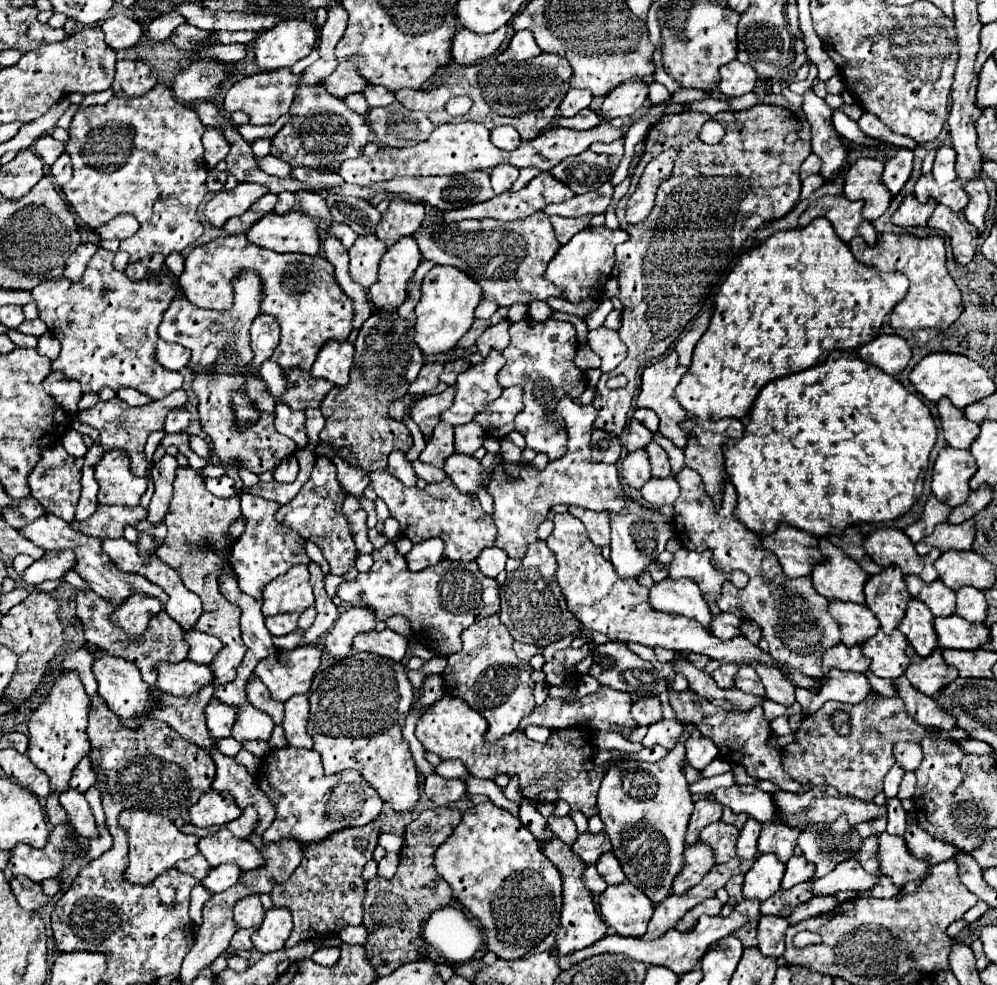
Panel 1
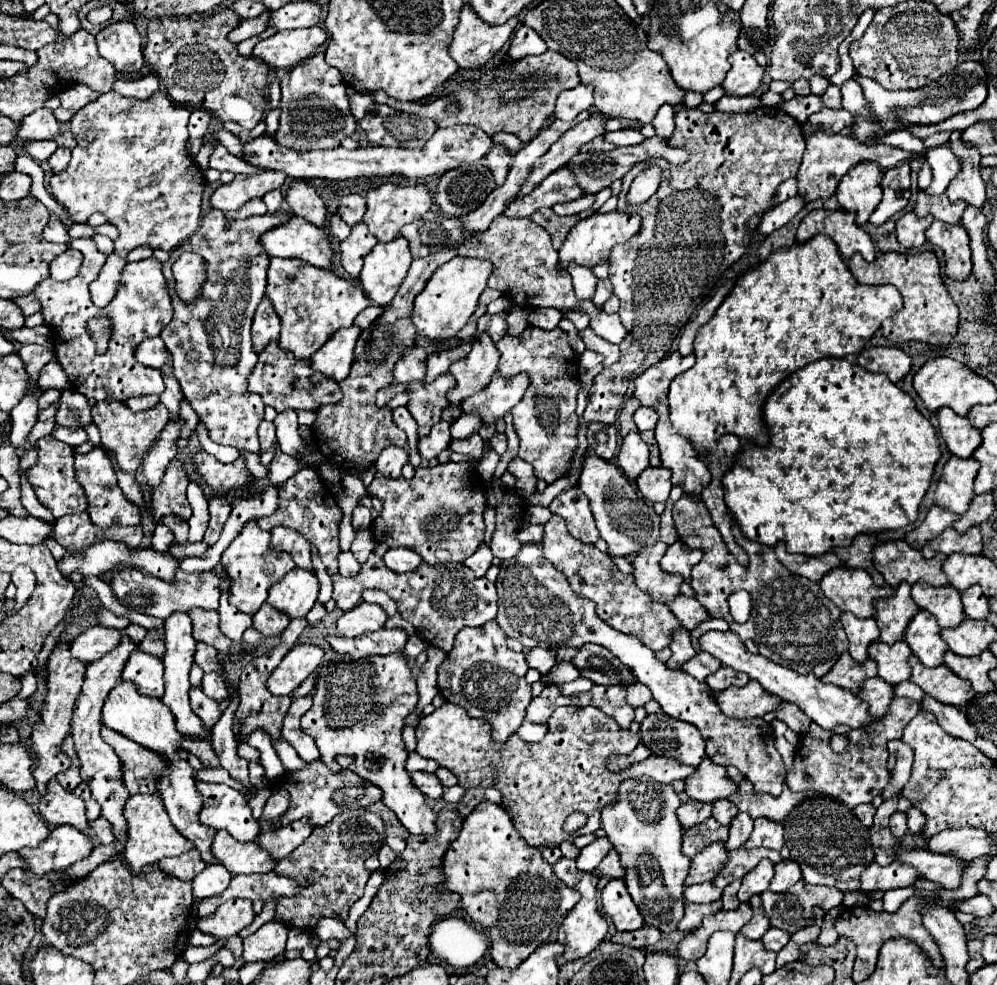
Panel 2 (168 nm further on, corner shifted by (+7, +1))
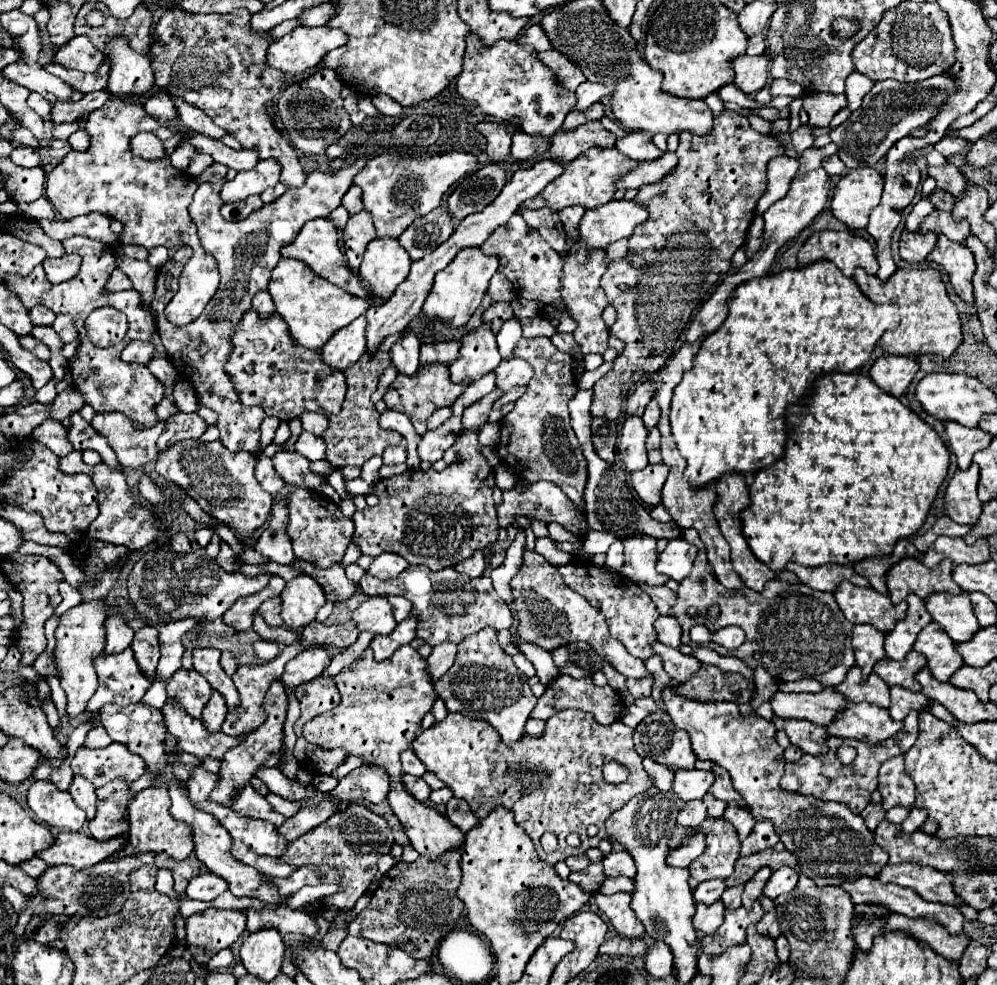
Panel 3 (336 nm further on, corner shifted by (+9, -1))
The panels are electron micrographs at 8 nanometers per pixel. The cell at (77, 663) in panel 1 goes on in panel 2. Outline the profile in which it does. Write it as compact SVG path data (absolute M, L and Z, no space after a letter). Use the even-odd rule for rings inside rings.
M89 627L83 631L69 647L71 655L75 655L81 663L91 663L95 659L101 659L107 651L119 645L119 629L107 629L107 627Z

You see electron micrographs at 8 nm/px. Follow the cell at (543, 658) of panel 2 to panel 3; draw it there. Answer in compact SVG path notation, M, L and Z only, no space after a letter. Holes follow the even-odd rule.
M521 653L513 655L513 663L515 663L515 667L517 667L519 671L523 671L527 677L533 677L533 675L535 675L535 669L533 669L533 665L529 665L529 661L527 661L525 655L521 655Z

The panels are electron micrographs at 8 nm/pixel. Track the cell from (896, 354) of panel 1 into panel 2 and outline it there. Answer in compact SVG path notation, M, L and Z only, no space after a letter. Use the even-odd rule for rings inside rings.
M869 347L857 355L857 363L867 371L885 373L893 383L899 383L911 369L911 357L899 347Z

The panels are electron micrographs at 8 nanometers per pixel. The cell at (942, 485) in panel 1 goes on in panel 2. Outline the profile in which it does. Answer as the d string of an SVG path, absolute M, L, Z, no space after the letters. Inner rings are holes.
M951 455L943 465L943 473L937 481L935 505L953 513L967 511L971 499L975 497L973 479L977 471L979 471L979 463L973 457L959 459L957 455Z

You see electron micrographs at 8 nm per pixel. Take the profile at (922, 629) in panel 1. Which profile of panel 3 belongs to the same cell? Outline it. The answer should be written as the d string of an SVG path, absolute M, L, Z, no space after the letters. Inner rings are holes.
M935 621L919 633L915 641L915 651L927 657L927 669L933 673L937 681L949 681L949 677L963 665L953 639Z

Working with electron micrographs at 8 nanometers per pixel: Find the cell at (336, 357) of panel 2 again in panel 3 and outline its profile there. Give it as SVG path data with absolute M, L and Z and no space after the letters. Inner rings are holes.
M365 317L355 319L345 329L339 329L323 347L323 361L335 369L347 369L359 361L359 357L367 351L365 341Z

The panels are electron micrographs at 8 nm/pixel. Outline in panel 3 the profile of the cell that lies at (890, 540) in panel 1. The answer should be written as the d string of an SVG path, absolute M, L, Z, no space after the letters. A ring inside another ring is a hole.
M903 559L887 573L887 587L893 605L907 599L909 593L925 599L931 593L953 593L959 595L961 587L951 577L953 561L945 559L939 567L927 569L919 559Z

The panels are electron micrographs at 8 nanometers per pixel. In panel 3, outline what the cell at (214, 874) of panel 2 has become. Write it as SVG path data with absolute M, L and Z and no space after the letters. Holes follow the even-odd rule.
M205 873L205 875L197 875L189 881L187 885L187 895L191 899L197 901L213 901L215 897L219 897L223 891L227 891L227 883L221 881L221 877L213 875L213 873Z

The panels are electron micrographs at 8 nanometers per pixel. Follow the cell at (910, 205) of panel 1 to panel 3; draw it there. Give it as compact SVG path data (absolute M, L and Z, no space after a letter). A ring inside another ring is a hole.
M905 233L899 241L899 255L907 263L923 263L929 255L929 251L937 245L935 233Z

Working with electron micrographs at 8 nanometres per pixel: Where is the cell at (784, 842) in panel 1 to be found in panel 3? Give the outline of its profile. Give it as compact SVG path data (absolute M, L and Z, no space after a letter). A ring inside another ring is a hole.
M757 821L753 831L749 833L749 837L741 843L741 857L775 847L775 843L779 843L779 839L773 829L773 823L771 821Z

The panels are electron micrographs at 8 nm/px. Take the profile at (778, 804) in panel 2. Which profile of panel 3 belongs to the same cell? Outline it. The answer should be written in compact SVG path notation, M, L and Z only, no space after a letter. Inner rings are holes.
M715 765L711 771L717 775L717 781L709 787L709 793L711 793L713 797L721 799L721 801L737 801L737 803L741 803L741 805L743 805L741 795L733 789L733 783L731 783L729 773L727 773L725 769L717 767L717 765Z

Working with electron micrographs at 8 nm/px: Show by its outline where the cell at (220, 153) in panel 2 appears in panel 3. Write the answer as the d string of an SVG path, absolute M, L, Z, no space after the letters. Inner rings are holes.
M195 153L191 159L189 159L189 175L195 179L199 173L201 173L201 169L205 169L205 167L209 167L213 163L213 159L211 157L207 157L207 155L203 155L203 153Z

